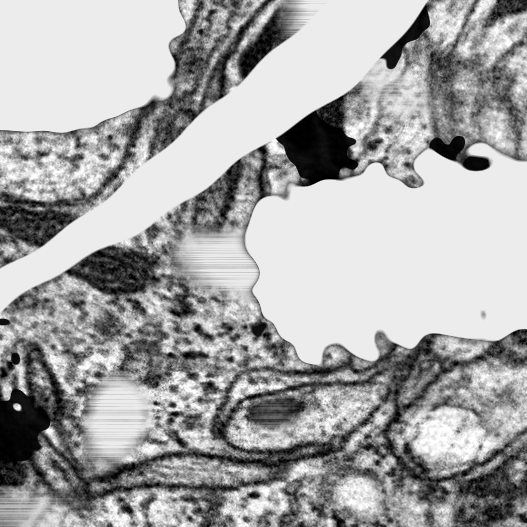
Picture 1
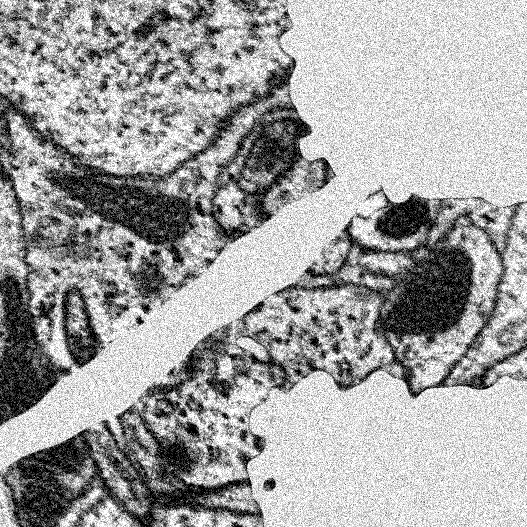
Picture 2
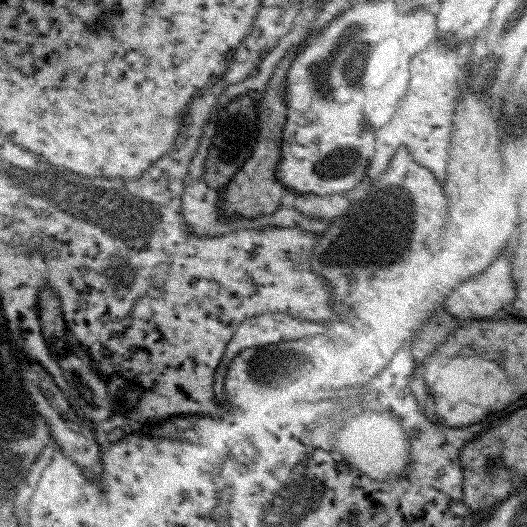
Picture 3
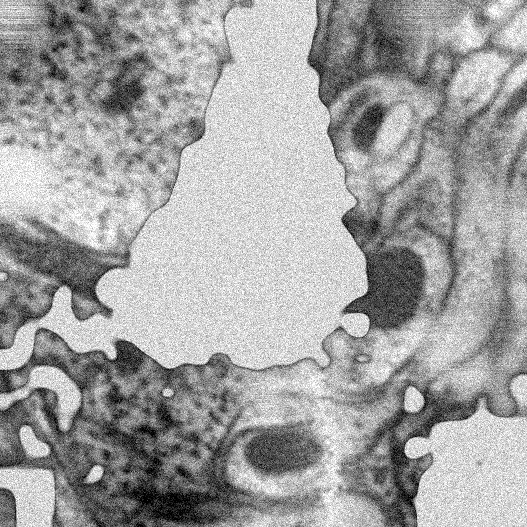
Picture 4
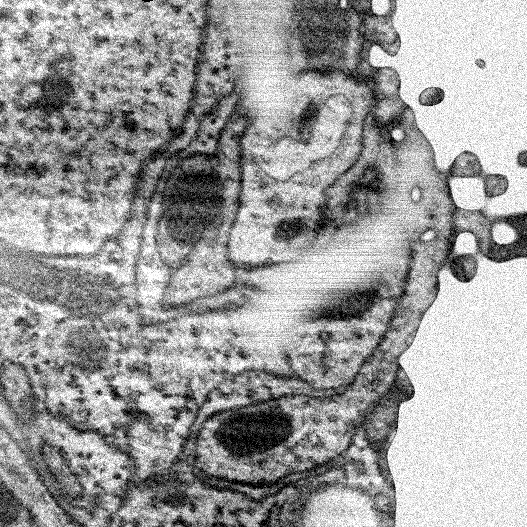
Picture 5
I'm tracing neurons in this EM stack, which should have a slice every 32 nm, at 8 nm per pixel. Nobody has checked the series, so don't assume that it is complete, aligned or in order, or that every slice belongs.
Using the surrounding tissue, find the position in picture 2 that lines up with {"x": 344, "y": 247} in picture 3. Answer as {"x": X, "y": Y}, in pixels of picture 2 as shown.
{"x": 404, "y": 310}

